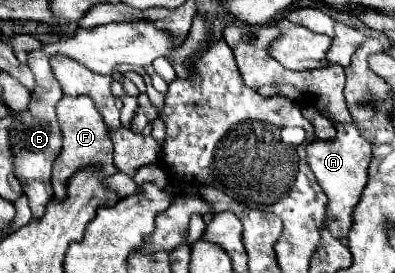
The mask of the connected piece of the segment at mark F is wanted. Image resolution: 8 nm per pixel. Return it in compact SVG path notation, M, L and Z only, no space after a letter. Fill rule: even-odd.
M86 95L62 97L58 101L56 111L58 111L58 121L64 133L64 147L62 147L62 153L54 161L52 185L54 185L54 197L64 199L64 183L68 183L68 179L76 171L80 171L80 167L90 167L90 165L102 167L105 176L113 175L118 170L113 163L113 145L108 137L108 127L102 121L102 115L98 113L90 97Z

